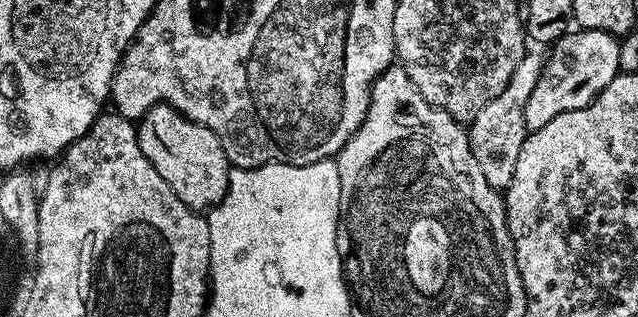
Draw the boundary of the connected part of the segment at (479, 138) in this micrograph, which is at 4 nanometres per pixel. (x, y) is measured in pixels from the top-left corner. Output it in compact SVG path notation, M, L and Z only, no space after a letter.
M527 51L520 59L520 63L516 63L516 71L512 71L512 79L508 79L508 87L504 87L504 91L500 91L500 95L496 95L496 99L492 99L492 103L488 103L488 107L484 107L484 111L480 111L480 115L476 115L476 119L469 122L472 155L476 155L476 163L480 163L480 171L484 171L484 179L488 179L488 183L492 183L492 187L496 190L504 191L512 183L512 174L516 171L516 159L520 159L520 147L524 147L524 139L528 132L524 123L524 107L528 107L528 95L532 95L536 87L536 79L540 79L543 64L543 54Z

